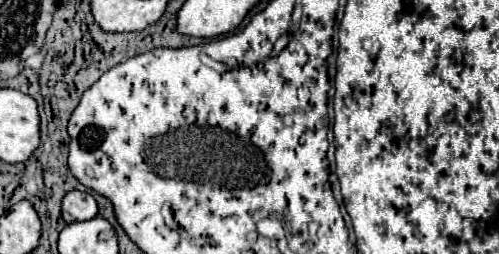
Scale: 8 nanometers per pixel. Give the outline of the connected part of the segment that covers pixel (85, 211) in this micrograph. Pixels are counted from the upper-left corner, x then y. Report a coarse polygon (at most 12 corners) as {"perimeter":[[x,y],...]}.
{"perimeter":[[70,191],[62,201],[66,223],[94,219],[90,193]]}

